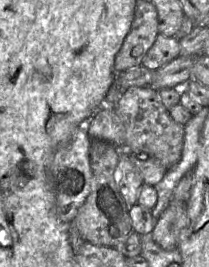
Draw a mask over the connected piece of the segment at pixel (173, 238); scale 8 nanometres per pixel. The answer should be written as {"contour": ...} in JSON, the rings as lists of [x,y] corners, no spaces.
{"contour":[[[171,201],[155,222],[154,241],[165,250],[178,249],[181,231],[188,224],[187,202]]]}

